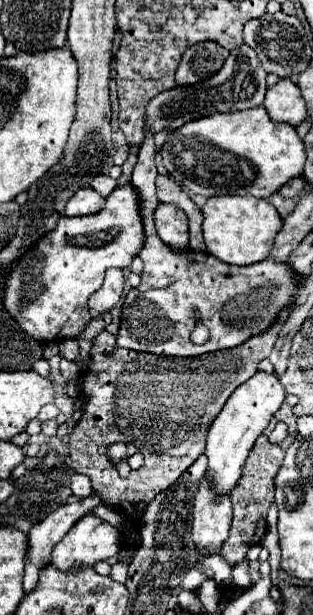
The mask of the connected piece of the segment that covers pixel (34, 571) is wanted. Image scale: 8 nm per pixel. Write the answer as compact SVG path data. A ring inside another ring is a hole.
M27 563L27 565L25 565L25 581L23 581L25 593L33 591L33 587L37 585L37 579L39 579L39 569L33 567L31 563Z

